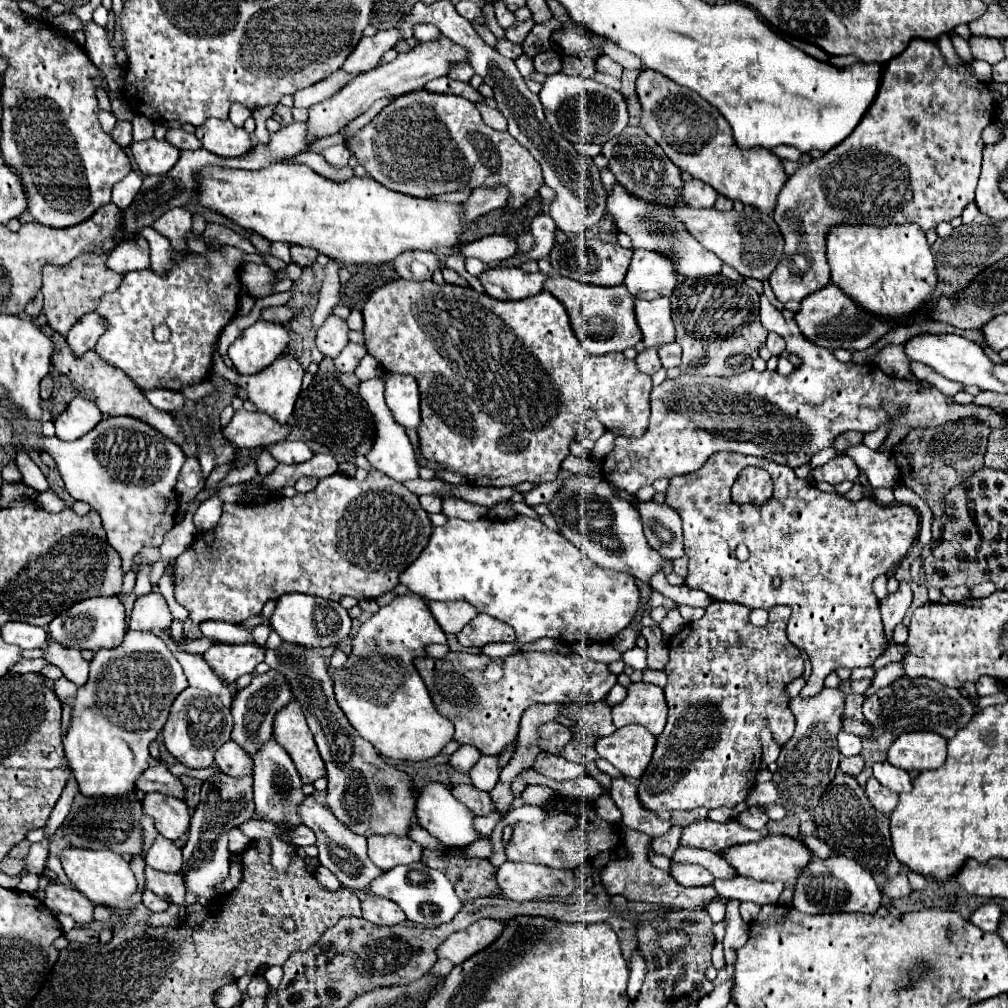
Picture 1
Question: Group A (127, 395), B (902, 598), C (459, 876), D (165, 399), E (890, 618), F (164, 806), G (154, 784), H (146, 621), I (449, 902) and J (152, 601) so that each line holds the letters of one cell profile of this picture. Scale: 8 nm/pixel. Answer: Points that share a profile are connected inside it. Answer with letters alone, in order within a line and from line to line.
A
B E
C
D
F
G
H J
I

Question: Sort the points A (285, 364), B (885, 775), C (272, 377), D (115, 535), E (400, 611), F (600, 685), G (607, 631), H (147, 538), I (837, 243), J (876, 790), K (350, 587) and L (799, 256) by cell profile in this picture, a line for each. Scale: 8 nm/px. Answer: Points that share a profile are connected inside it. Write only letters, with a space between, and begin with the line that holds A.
A C
B
D H
E
F
G
I
J
K
L

